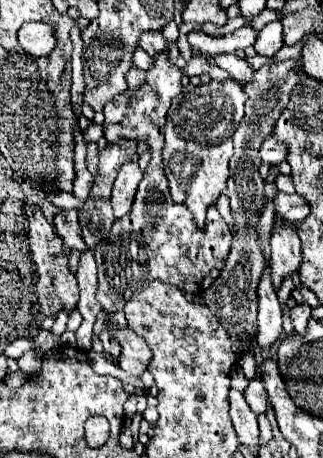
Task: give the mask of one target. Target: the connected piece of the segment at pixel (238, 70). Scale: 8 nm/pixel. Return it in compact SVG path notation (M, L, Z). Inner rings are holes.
M219 54L215 58L211 58L213 64L217 64L219 68L227 70L237 82L249 82L249 78L253 78L255 70L253 66L245 60L245 58L237 58L235 54Z

